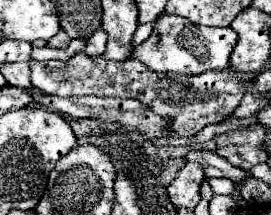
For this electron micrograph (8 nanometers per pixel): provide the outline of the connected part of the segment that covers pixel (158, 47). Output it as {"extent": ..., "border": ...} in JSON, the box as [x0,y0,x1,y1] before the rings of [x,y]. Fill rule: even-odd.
{"extent":[135,16,237,76],"border":[[[159,16],[155,22],[155,28],[151,36],[141,42],[135,52],[137,60],[143,62],[153,72],[175,72],[175,74],[187,74],[197,76],[211,70],[229,70],[229,56],[235,48],[237,34],[231,28],[209,28],[209,26],[197,26],[181,16]]]}

